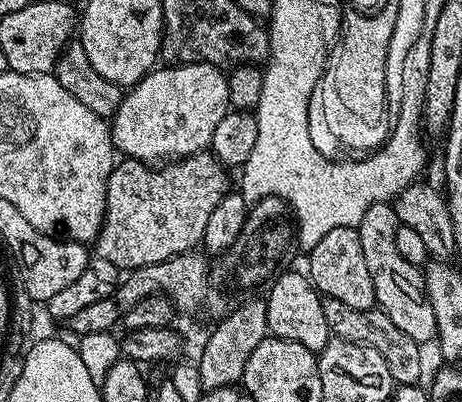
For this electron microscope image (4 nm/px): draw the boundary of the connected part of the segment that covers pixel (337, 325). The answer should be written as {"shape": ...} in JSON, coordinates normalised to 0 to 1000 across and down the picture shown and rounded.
{"shape":[[[697,736],[697,759],[701,761],[701,794],[708,796],[714,813],[716,838],[786,856],[805,871],[814,871],[823,881],[823,891],[831,891],[831,900],[840,900],[840,920],[848,930],[855,958],[905,955],[911,948],[916,858],[903,856],[892,841],[883,841],[883,831],[874,831],[874,821],[861,818],[848,803],[848,791],[840,791],[840,781],[831,781],[825,766],[812,761],[792,776],[788,771],[762,771],[753,761],[745,761],[745,751],[727,751],[727,741],[710,741],[708,736]]]}

